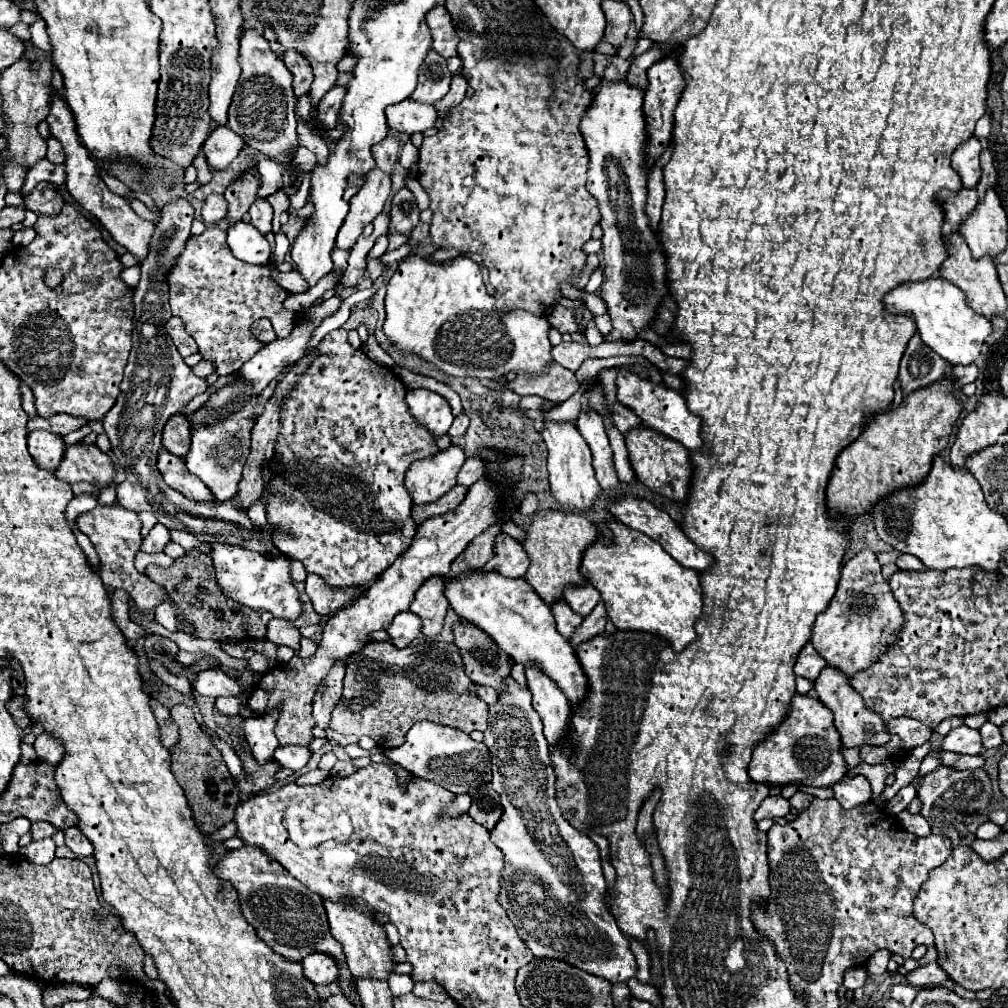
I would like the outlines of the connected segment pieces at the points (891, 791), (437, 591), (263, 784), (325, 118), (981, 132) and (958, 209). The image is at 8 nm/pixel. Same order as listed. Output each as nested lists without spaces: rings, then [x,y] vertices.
[[[926,742],[912,750],[908,756],[897,766],[895,772],[895,782],[892,786],[886,786],[882,793],[882,800],[893,798],[900,788],[911,784],[918,776],[918,771],[923,758],[931,751],[930,742]]]
[[[432,576],[428,582],[424,582],[414,594],[410,612],[422,618],[424,636],[430,636],[430,638],[438,636],[448,612],[448,600],[444,596],[444,580],[438,576]]]
[[[244,744],[244,748],[246,748],[246,752],[244,752],[244,756],[240,756],[240,760],[242,760],[242,768],[246,772],[246,780],[236,782],[236,786],[242,792],[258,792],[258,790],[270,788],[276,782],[274,774],[280,770],[280,764],[276,760],[270,760],[264,766],[258,766],[254,762],[254,758],[250,756],[250,750],[246,744]]]
[[[334,86],[328,92],[328,96],[322,98],[318,112],[316,112],[316,120],[318,120],[320,128],[334,128],[338,124],[340,104],[344,100],[344,92],[346,92],[346,86]]]
[[[984,114],[978,122],[976,122],[976,130],[974,130],[976,138],[988,138],[990,136],[990,116]]]
[[[962,188],[958,194],[952,194],[948,190],[940,192],[938,198],[944,204],[944,212],[946,212],[946,220],[944,220],[944,226],[942,226],[942,236],[948,240],[948,236],[952,232],[960,230],[962,220],[968,218],[976,210],[978,196],[976,196],[976,190]]]

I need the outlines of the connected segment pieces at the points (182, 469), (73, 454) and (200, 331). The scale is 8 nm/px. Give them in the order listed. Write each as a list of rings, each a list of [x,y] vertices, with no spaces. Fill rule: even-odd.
[[[160,450],[158,454],[158,470],[168,486],[182,492],[184,496],[192,500],[214,500],[214,496],[208,492],[204,484],[196,476],[192,476],[184,464],[184,458],[178,458],[170,454],[168,450]]]
[[[68,446],[60,468],[56,468],[56,476],[68,484],[88,482],[96,488],[106,488],[114,484],[116,466],[96,446]]]
[[[208,226],[200,236],[190,236],[184,252],[166,274],[172,314],[184,320],[202,356],[216,364],[220,376],[234,372],[234,366],[248,362],[262,346],[250,332],[252,322],[268,318],[278,338],[288,336],[288,326],[298,322],[296,314],[282,306],[288,292],[278,286],[270,274],[270,266],[254,266],[234,258],[226,244],[226,232],[218,226]]]

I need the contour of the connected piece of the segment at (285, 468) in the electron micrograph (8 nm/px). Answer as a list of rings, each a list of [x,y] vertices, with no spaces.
[[[338,328],[330,334],[324,336],[324,340],[318,344],[320,356],[312,362],[312,366],[308,368],[308,372],[296,382],[296,388],[292,390],[292,394],[288,396],[288,400],[284,400],[282,404],[282,430],[278,434],[276,440],[276,448],[274,452],[280,454],[280,464],[276,466],[276,476],[272,480],[274,484],[274,496],[270,498],[266,512],[268,512],[268,520],[276,526],[276,534],[274,534],[274,544],[276,548],[292,558],[292,560],[300,560],[308,572],[314,572],[318,576],[322,576],[326,580],[326,584],[330,586],[350,586],[350,584],[360,584],[360,586],[368,586],[376,576],[380,576],[390,564],[392,560],[396,560],[412,542],[416,526],[410,520],[410,510],[412,510],[412,498],[408,494],[408,490],[404,488],[404,474],[408,470],[408,466],[414,460],[420,458],[428,458],[432,454],[438,452],[434,438],[430,436],[428,430],[422,428],[422,424],[418,426],[412,420],[412,414],[408,412],[408,404],[404,400],[406,396],[406,386],[402,384],[402,380],[398,378],[398,374],[386,366],[380,366],[376,362],[372,362],[362,350],[352,348],[348,338],[346,338],[346,330]]]

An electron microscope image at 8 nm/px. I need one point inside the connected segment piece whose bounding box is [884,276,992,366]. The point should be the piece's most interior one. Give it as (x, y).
(945, 321)

